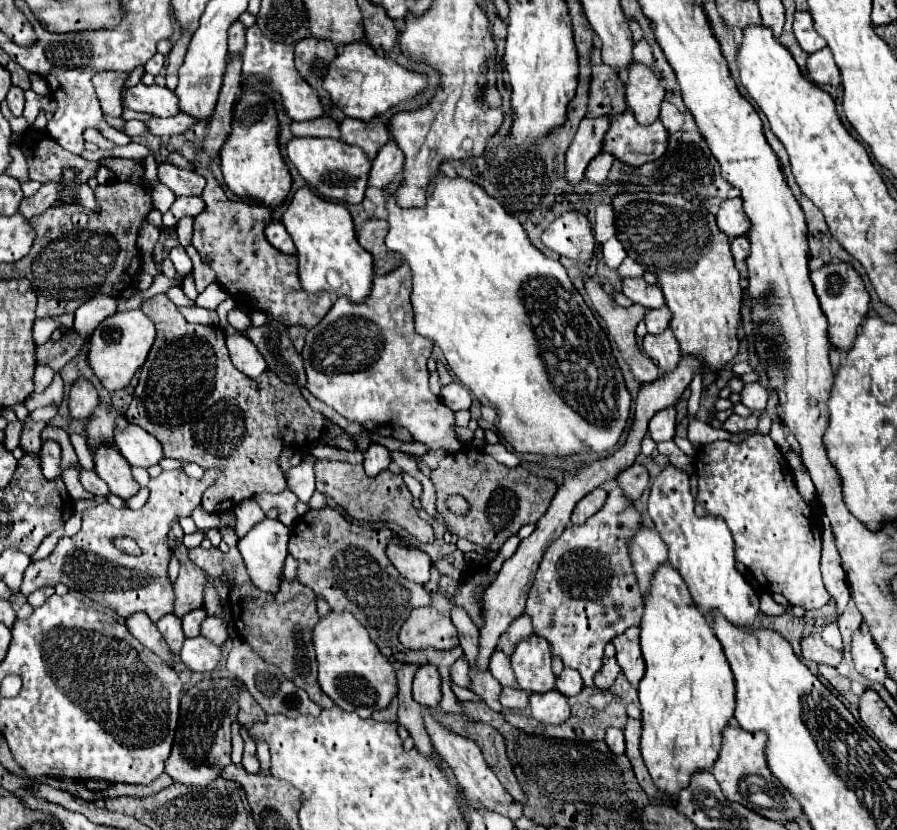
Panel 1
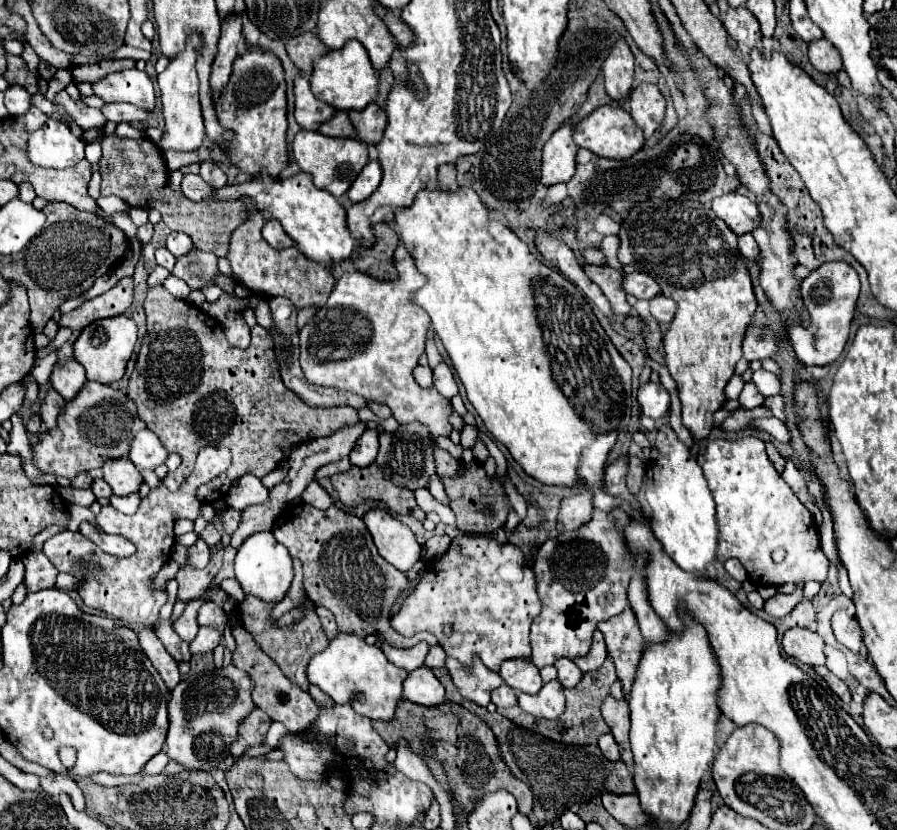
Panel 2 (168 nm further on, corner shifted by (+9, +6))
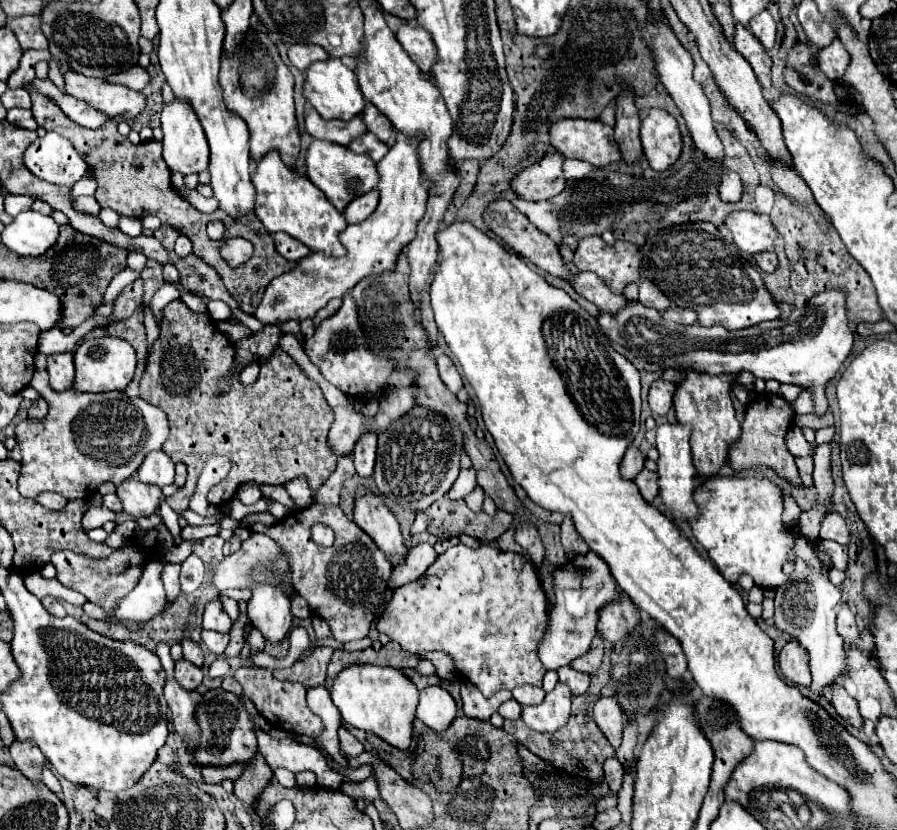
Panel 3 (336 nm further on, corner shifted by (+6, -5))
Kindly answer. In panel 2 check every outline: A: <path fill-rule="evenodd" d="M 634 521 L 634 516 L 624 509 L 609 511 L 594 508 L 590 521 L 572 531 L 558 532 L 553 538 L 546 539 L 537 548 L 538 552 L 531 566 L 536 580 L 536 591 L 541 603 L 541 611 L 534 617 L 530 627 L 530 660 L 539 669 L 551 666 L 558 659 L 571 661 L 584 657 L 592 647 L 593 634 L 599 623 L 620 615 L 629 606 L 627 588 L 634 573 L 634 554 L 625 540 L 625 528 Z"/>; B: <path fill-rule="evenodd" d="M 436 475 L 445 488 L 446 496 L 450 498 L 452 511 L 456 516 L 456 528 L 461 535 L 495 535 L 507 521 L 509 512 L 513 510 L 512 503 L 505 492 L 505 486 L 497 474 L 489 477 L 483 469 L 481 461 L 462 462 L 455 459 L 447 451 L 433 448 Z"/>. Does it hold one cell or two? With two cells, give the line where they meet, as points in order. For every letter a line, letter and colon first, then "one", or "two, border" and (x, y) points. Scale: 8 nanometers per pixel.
A: one
B: two, border (461, 461), (457, 473), (440, 477)

